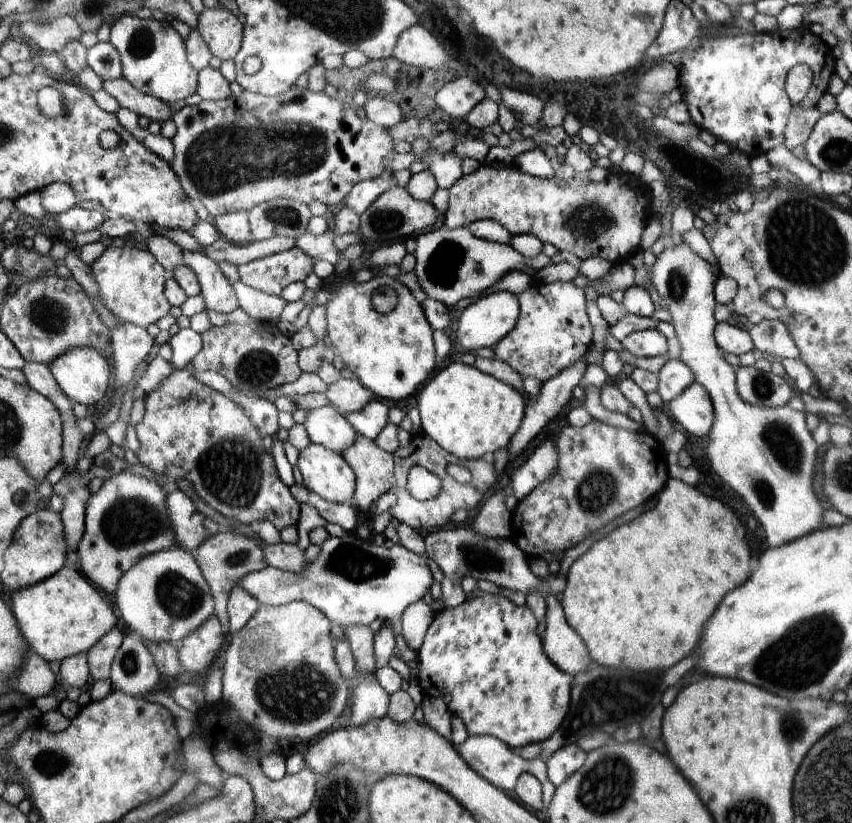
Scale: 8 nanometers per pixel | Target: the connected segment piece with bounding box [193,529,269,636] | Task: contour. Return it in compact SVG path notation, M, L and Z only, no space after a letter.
M222 529L203 541L193 552L193 556L213 594L215 614L218 614L218 618L222 622L222 628L226 628L226 636L230 636L228 634L229 616L226 614L226 602L228 602L229 593L243 576L269 566L266 557L263 555L261 545L252 537L232 530Z

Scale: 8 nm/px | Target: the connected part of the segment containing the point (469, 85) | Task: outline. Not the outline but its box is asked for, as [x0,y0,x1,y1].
[435,77,486,120]

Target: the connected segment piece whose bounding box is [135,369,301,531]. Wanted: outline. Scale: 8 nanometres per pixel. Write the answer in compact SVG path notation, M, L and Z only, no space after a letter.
M176 369L168 378L162 381L162 384L153 390L150 394L145 396L145 413L142 422L139 422L135 426L135 431L137 434L137 439L140 442L140 450L136 453L139 458L139 462L142 466L142 471L155 476L160 477L163 481L165 480L178 480L178 478L184 478L192 484L196 494L202 498L208 506L214 508L222 514L222 516L227 516L228 518L233 518L238 520L242 525L256 526L263 520L268 520L274 524L274 526L281 531L286 527L296 527L299 523L299 518L301 515L301 504L296 501L296 498L290 493L288 485L285 485L276 471L276 465L274 465L274 459L272 453L269 453L264 449L263 438L256 428L256 425L250 420L250 417L246 414L243 408L235 401L224 396L222 393L215 391L214 389L204 385L198 379L191 375L186 369L178 370Z

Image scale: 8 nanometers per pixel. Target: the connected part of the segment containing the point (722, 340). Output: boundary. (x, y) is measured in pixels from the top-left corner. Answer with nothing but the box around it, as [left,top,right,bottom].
[713,320,755,356]

